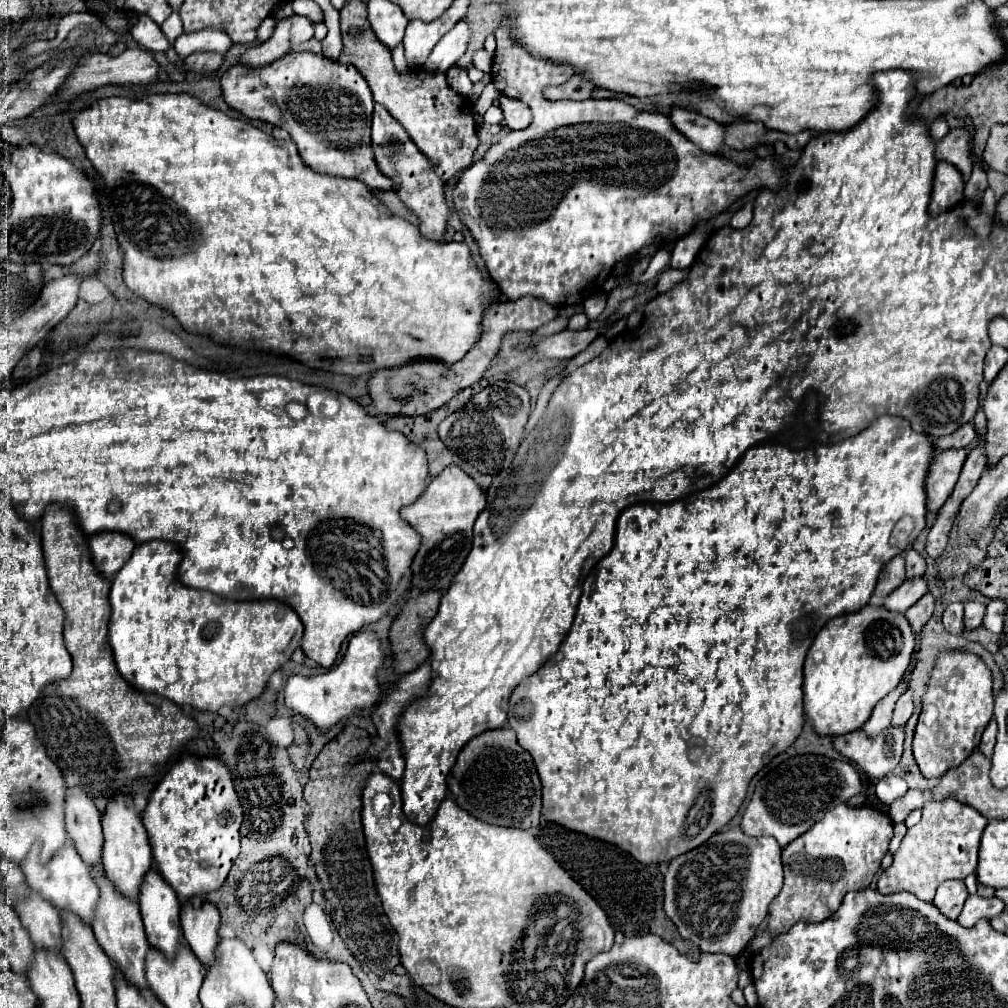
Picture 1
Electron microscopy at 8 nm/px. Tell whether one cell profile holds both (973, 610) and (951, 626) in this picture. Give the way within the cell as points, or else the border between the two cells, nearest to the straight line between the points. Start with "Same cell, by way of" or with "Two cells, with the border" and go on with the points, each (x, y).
Two cells, with the border (963, 602), (963, 632)

